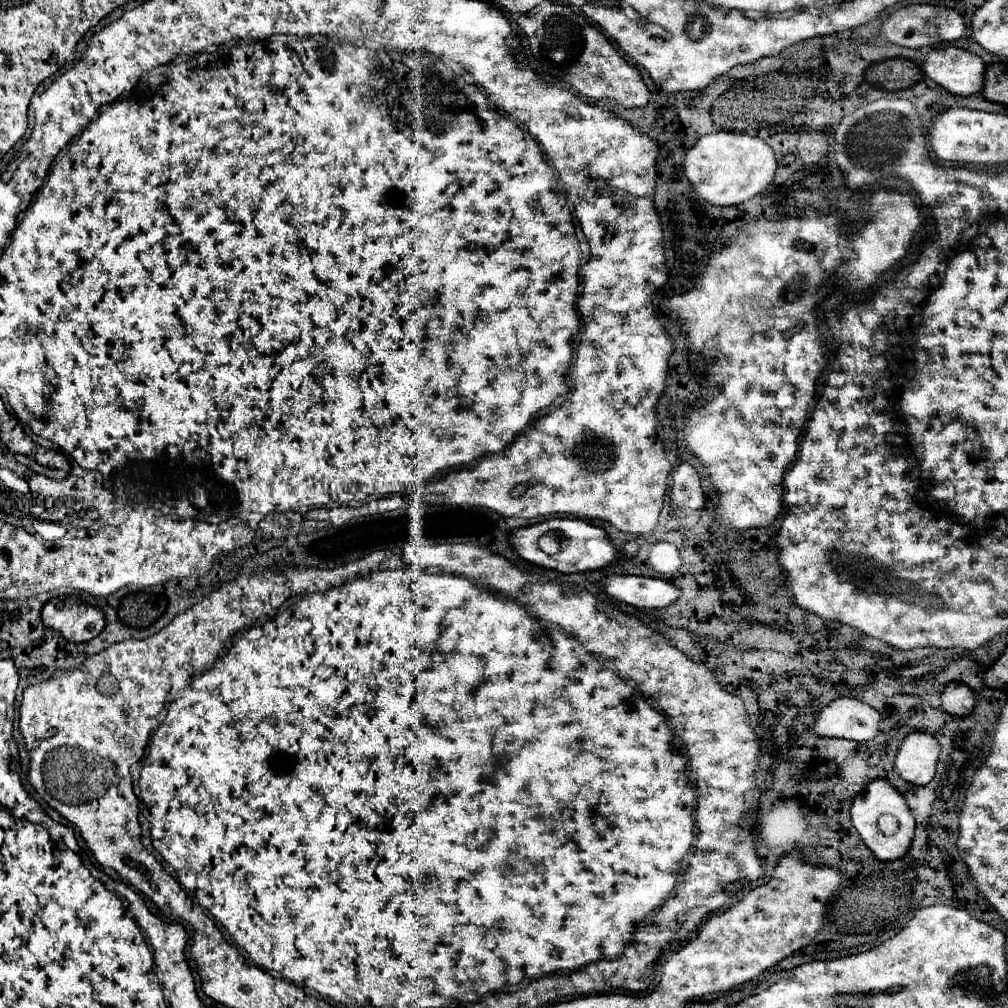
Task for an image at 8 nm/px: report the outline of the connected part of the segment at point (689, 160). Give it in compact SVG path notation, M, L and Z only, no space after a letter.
M719 131L701 137L685 155L685 175L695 191L711 205L739 205L763 193L775 175L773 149L759 137Z

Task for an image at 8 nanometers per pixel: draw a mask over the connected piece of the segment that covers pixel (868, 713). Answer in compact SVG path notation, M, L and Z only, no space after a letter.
M855 697L831 701L813 723L819 737L841 737L853 741L869 741L879 733L879 713Z

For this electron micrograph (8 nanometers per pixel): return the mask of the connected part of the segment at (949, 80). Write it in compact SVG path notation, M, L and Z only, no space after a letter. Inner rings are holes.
M935 47L929 51L923 71L953 95L975 95L983 89L985 63L979 55L959 47Z

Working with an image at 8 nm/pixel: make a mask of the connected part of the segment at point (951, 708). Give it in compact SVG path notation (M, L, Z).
M949 683L941 693L941 707L949 715L965 717L973 711L973 705L975 705L975 693L963 683Z

